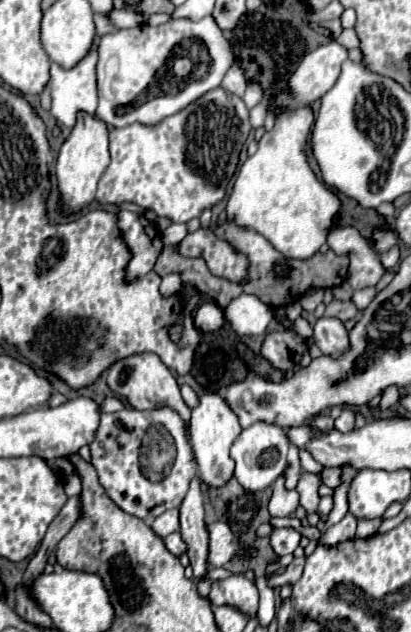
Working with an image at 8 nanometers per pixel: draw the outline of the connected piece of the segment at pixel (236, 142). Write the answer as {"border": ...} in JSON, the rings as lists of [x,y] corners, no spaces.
{"border":[[[217,87],[193,101],[181,113],[167,117],[157,127],[147,127],[141,123],[133,123],[123,129],[111,129],[109,135],[109,151],[111,163],[99,179],[97,201],[101,205],[121,205],[135,203],[141,209],[151,209],[159,217],[169,217],[173,223],[187,223],[193,217],[199,217],[203,209],[213,207],[225,197],[225,187],[235,173],[239,163],[239,153],[247,141],[251,131],[249,125],[249,109],[243,99],[227,93]]]}

